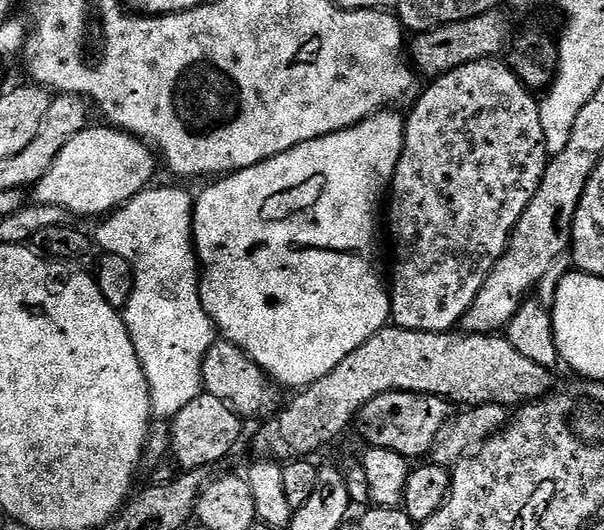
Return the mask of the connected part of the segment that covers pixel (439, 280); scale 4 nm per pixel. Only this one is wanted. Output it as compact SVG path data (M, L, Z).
M500 59L475 61L466 63L462 67L454 67L446 75L435 78L432 85L423 90L416 98L412 109L406 113L404 123L404 146L398 159L398 167L392 176L390 186L390 200L387 202L388 229L392 232L392 281L390 277L390 296L392 299L391 324L400 329L410 331L426 331L427 333L446 333L455 330L463 322L468 309L474 303L478 291L486 283L490 271L498 263L498 259L508 249L508 240L512 238L514 227L518 219L522 219L522 211L534 199L544 174L544 168L549 163L549 155L544 146L542 135L542 119L540 118L540 102L534 96L533 90L525 85L514 75L507 63Z

